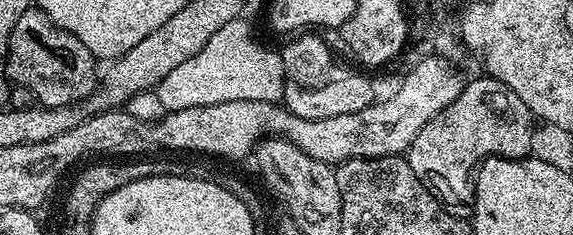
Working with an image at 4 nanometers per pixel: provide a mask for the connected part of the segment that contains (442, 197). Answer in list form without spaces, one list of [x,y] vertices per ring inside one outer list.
[[[482,77],[472,82],[470,79],[464,85],[461,96],[457,96],[449,108],[437,112],[437,116],[433,116],[433,120],[429,120],[429,124],[417,132],[417,140],[413,140],[405,155],[409,168],[413,168],[415,175],[430,186],[435,197],[442,202],[445,212],[458,218],[472,217],[475,209],[475,173],[479,163],[487,158],[525,158],[533,149],[531,109],[521,100],[521,96],[517,96],[517,92],[513,92],[513,88],[501,84],[501,80]]]

